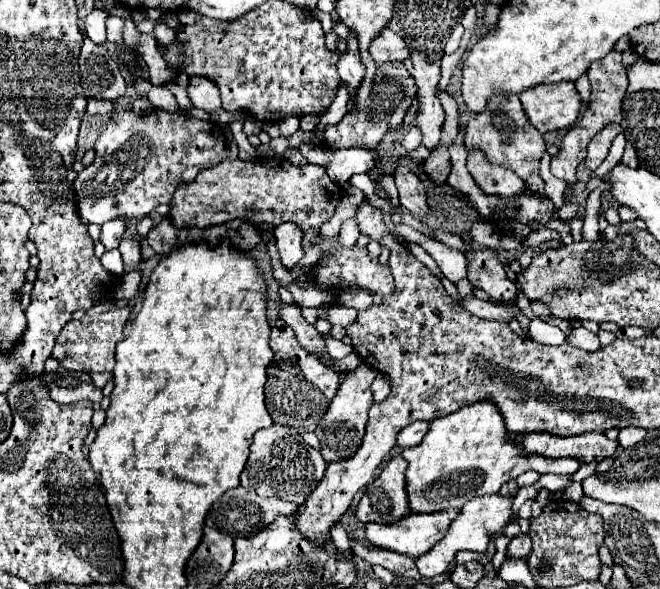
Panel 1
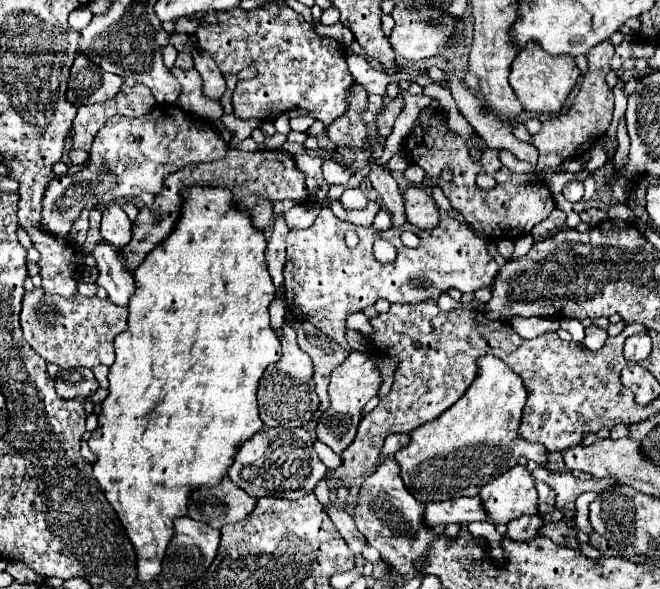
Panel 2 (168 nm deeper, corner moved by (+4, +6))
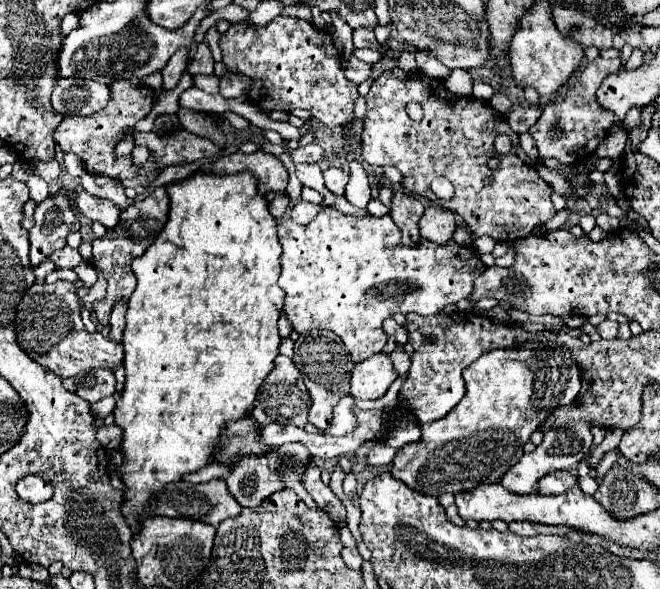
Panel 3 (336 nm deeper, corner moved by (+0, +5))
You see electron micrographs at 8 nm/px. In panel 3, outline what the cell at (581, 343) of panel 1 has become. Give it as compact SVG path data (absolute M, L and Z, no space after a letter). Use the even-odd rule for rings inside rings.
M605 320L605 322L601 322L599 326L597 326L597 332L599 332L599 336L603 338L603 340L613 340L615 336L617 336L617 322L611 322L611 320Z

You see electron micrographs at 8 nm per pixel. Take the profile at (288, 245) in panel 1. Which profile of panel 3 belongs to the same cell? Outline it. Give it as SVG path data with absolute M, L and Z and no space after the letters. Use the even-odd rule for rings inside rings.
M299 202L299 204L295 204L293 210L291 210L291 218L293 218L293 222L297 222L297 224L309 224L309 222L319 214L319 210L321 210L321 206L317 206L317 204Z

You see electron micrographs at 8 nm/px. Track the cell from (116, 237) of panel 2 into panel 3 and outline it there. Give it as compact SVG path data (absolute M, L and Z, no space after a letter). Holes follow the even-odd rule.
M79 190L75 192L73 196L77 208L93 222L101 222L107 230L113 230L119 222L119 216L121 216L121 208L115 206L111 200L103 200L103 198L97 198L97 196L91 196L87 194L85 190Z

